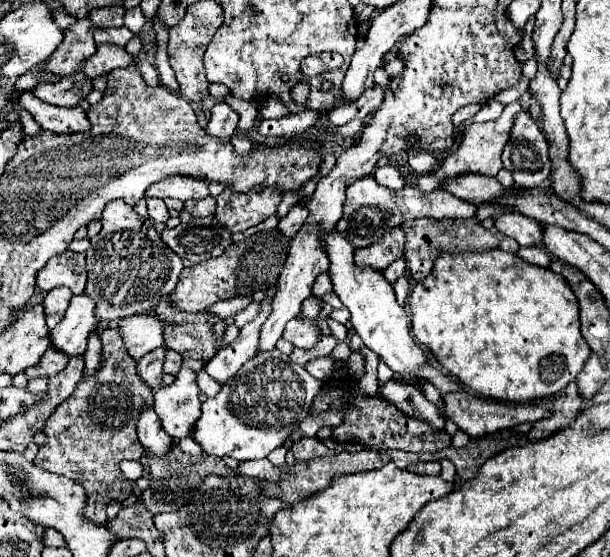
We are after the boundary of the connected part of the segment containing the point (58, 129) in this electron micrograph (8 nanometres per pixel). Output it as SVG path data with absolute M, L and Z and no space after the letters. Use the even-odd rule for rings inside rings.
M31 91L21 93L19 103L23 109L27 109L35 117L35 121L45 131L63 135L63 133L79 133L79 131L91 129L87 113L79 105L77 107L47 105L45 101L39 101Z

